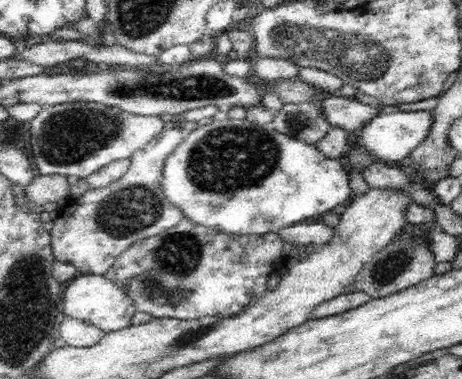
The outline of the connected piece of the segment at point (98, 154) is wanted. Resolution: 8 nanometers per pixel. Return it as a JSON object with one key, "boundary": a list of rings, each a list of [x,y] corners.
{"boundary":[[[73,101],[42,106],[36,117],[29,121],[29,128],[40,175],[87,178],[112,161],[131,159],[135,151],[164,129],[164,122],[160,116],[136,115],[101,103]]]}

